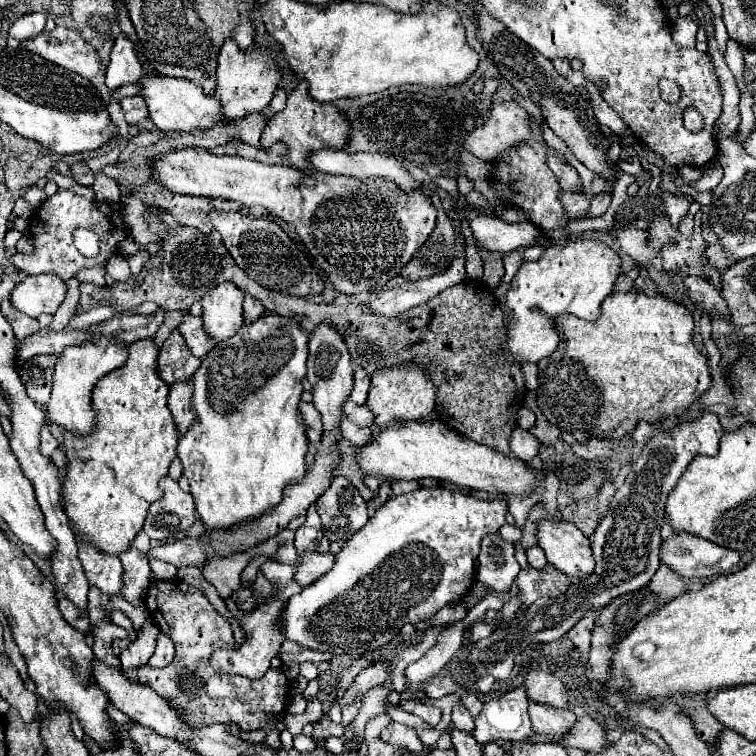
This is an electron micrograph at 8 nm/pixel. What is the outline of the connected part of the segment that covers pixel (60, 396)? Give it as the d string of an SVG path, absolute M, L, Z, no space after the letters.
M101 339L101 343L81 343L77 347L65 347L65 351L57 357L55 375L53 375L53 391L47 403L47 417L59 423L63 429L73 431L75 435L89 435L95 425L95 411L91 409L91 391L95 383L121 367L127 359L127 347L121 343L113 343L113 339Z

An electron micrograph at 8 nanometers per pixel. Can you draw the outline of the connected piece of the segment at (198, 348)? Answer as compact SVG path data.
M185 315L181 325L177 327L177 331L183 335L187 347L191 349L191 353L195 357L203 357L215 343L207 337L207 333L203 331L203 321L199 317L193 315Z

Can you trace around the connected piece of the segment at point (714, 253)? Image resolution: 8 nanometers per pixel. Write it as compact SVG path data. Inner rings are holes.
M717 243L717 245L711 245L711 247L707 247L705 249L705 257L707 257L707 261L715 267L715 269L719 269L719 271L723 271L725 267L729 267L731 263L727 261L727 257L725 257L725 251L723 251L723 247Z

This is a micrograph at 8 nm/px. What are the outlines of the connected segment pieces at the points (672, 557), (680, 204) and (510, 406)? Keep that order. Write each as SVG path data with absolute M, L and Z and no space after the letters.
M679 531L679 533L675 533L675 537L665 539L661 543L659 551L661 551L661 563L665 563L667 567L673 567L673 571L679 577L685 577L685 579L693 579L693 577L713 579L717 575L729 573L739 563L739 559L741 559L741 553L739 551L719 547L717 543L711 543L711 541L701 539L697 535L689 535L685 531Z
M659 187L659 195L661 195L663 203L665 203L665 215L667 215L667 217L671 219L671 223L677 227L679 221L681 221L681 217L689 211L691 201L689 201L687 197L683 197L683 195L669 193L669 191L665 191L665 189L661 189L661 187Z
M253 279L251 289L241 291L253 295L271 313L299 317L307 333L313 333L321 321L333 323L333 327L341 331L351 359L369 375L395 365L415 363L425 367L437 389L435 411L439 421L481 445L493 447L505 455L511 453L509 435L513 427L517 427L517 411L523 405L527 389L519 363L509 363L509 367L493 363L493 347L497 347L497 341L501 343L505 325L499 301L485 283L465 279L427 303L409 309L405 315L397 315L397 319L369 311L365 303L331 305L307 297L281 295L261 287Z

